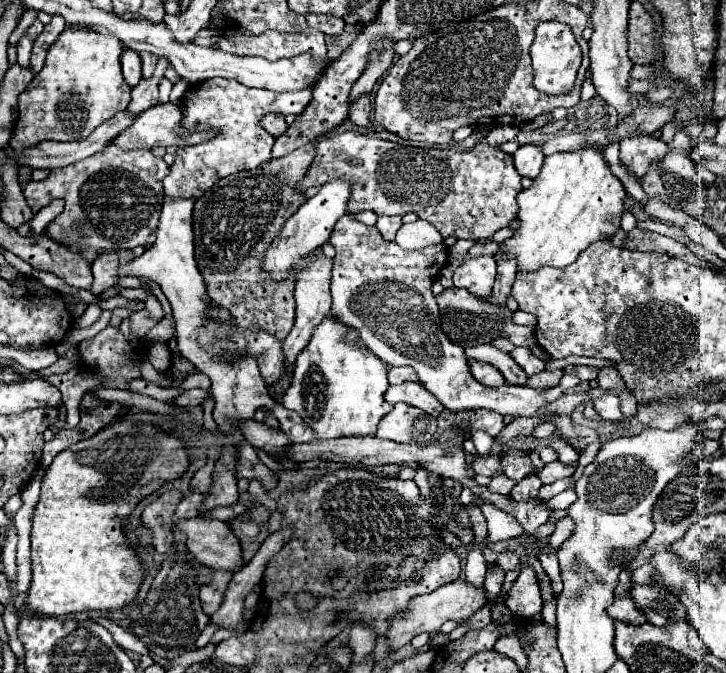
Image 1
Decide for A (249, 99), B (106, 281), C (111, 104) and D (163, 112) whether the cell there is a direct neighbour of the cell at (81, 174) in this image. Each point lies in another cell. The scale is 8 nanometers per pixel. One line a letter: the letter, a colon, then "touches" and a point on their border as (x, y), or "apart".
A: touches (162, 182)
B: touches (103, 252)
C: apart
D: touches (129, 150)

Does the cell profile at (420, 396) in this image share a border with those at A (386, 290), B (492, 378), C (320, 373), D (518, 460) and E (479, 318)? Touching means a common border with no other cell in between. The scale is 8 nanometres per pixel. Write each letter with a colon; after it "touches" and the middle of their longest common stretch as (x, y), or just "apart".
A: touches (432, 393)
B: apart
C: touches (384, 396)
D: apart
E: apart

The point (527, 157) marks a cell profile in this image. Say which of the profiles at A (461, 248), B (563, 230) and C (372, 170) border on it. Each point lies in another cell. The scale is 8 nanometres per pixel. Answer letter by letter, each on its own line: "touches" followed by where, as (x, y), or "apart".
A: apart
B: touches (540, 168)
C: touches (515, 167)

